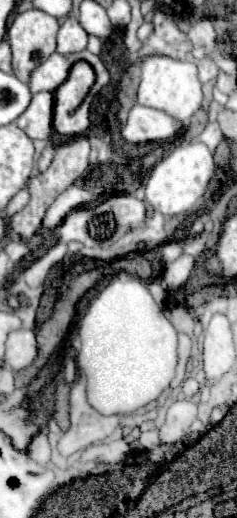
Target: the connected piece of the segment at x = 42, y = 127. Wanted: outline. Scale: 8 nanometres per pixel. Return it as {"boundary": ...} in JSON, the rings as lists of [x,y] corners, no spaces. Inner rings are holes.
{"boundary":[[[36,93],[28,109],[16,119],[16,125],[30,137],[30,139],[48,139],[52,135],[52,93]]]}

